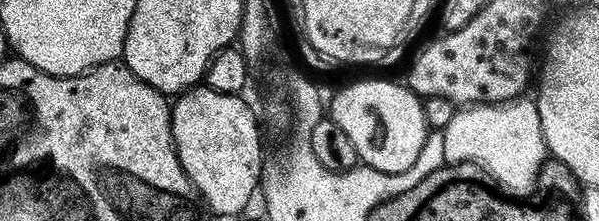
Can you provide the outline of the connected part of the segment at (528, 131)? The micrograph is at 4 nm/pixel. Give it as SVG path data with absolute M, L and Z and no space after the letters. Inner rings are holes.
M522 95L511 101L478 103L458 108L451 123L440 130L445 164L458 165L464 161L474 161L496 184L498 181L506 189L502 189L506 194L517 199L524 198L524 193L532 191L537 181L537 172L547 158L537 103L527 98Z

